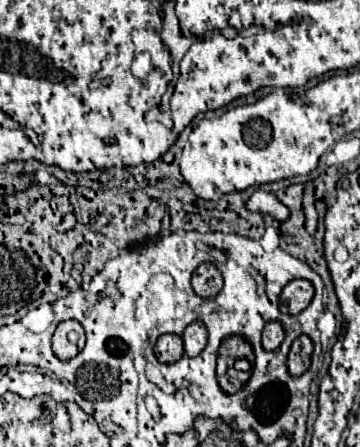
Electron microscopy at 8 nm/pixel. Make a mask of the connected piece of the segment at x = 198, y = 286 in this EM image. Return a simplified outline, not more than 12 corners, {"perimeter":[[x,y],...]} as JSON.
{"perimeter":[[200,264],[192,288],[200,298],[222,290],[222,274],[214,264]]}

